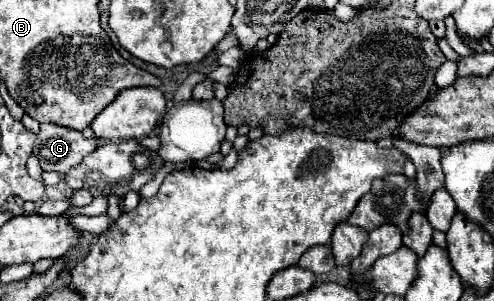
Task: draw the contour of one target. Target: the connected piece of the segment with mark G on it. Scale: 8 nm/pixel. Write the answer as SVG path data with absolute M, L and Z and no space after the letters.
M40 124L34 156L40 160L42 170L54 170L64 176L64 172L80 164L96 146L96 138L84 138L78 130L58 124Z

